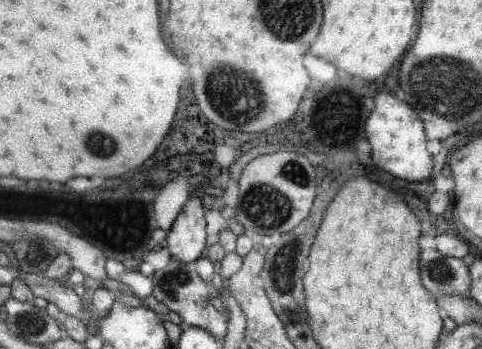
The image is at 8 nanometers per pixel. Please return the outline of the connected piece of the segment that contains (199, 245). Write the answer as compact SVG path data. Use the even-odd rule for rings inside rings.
M190 198L166 237L171 259L190 265L200 258L206 247L206 222L203 199Z

